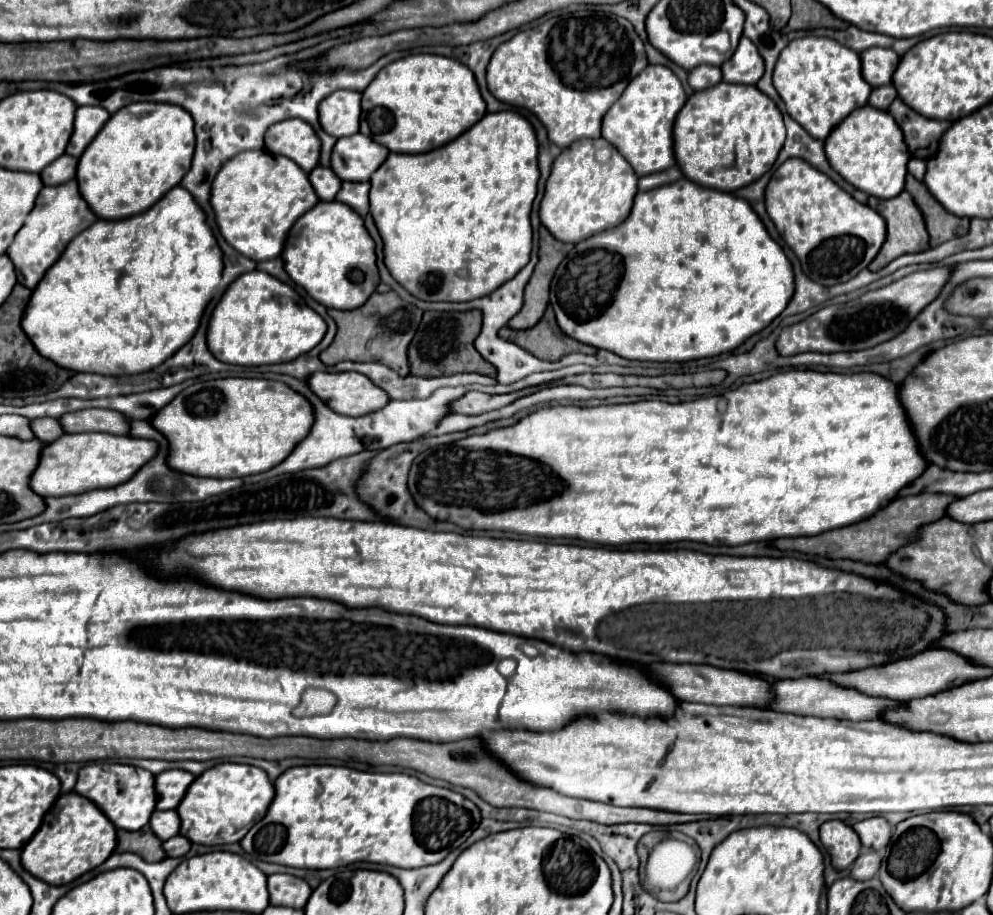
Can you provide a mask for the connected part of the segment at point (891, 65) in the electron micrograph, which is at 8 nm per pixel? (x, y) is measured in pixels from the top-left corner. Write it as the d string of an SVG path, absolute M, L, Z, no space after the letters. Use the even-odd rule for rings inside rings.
M870 47L860 53L860 59L862 59L862 77L872 87L888 85L900 61L900 57L894 51L884 47Z

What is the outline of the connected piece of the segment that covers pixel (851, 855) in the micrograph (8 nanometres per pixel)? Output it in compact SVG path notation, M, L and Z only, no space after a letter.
M838 819L826 821L820 827L820 839L832 855L832 865L836 869L846 869L848 865L852 865L860 853L858 833Z

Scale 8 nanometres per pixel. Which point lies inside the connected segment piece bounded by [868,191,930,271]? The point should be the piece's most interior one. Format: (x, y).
(905, 231)

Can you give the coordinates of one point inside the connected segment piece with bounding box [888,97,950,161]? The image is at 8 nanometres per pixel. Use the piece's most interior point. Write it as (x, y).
(922, 135)

